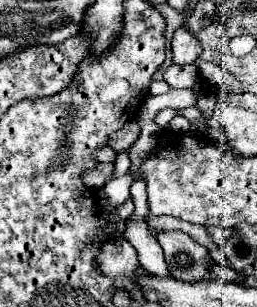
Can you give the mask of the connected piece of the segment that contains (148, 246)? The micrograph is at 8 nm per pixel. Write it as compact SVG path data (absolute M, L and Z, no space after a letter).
M142 177L134 179L130 187L130 195L134 199L134 213L130 219L126 219L126 233L124 237L138 253L138 263L144 265L150 273L170 277L170 271L162 257L162 247L156 239L156 233L148 227L146 217L150 215L148 203L146 203L146 181Z

